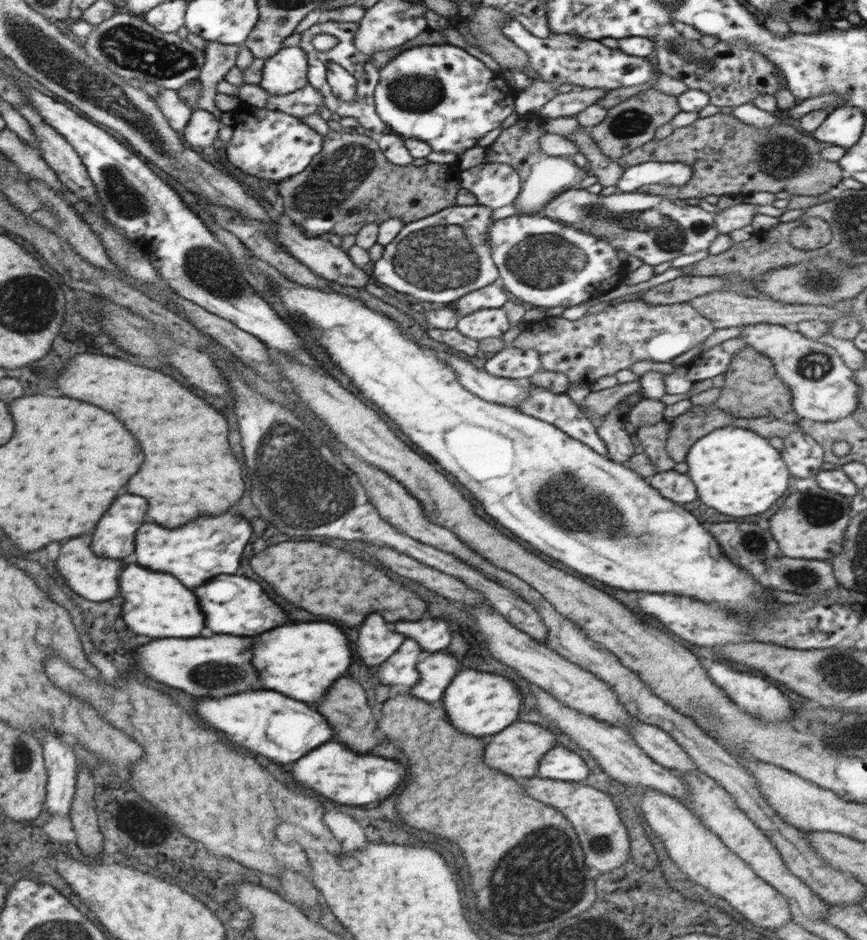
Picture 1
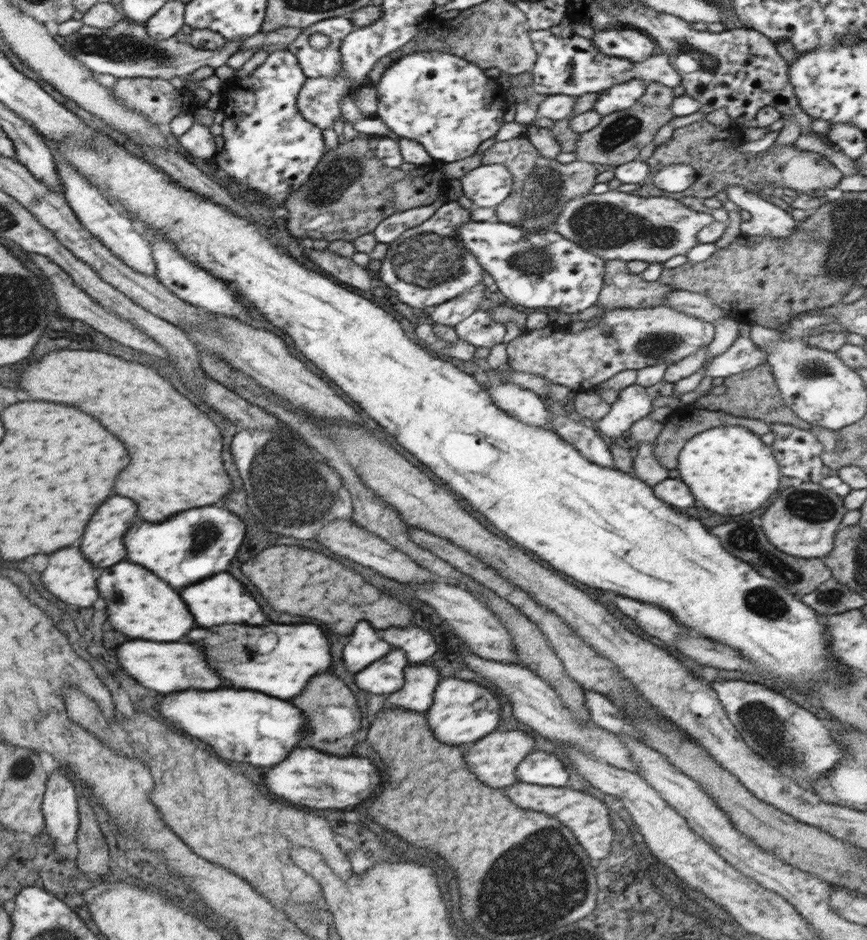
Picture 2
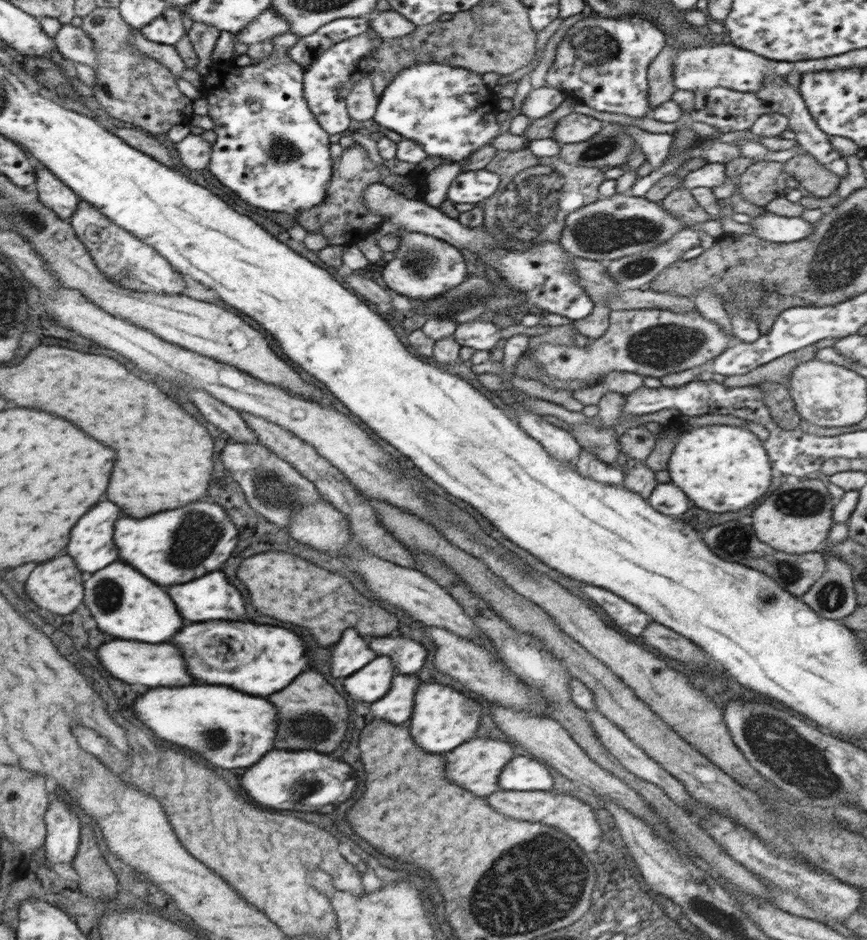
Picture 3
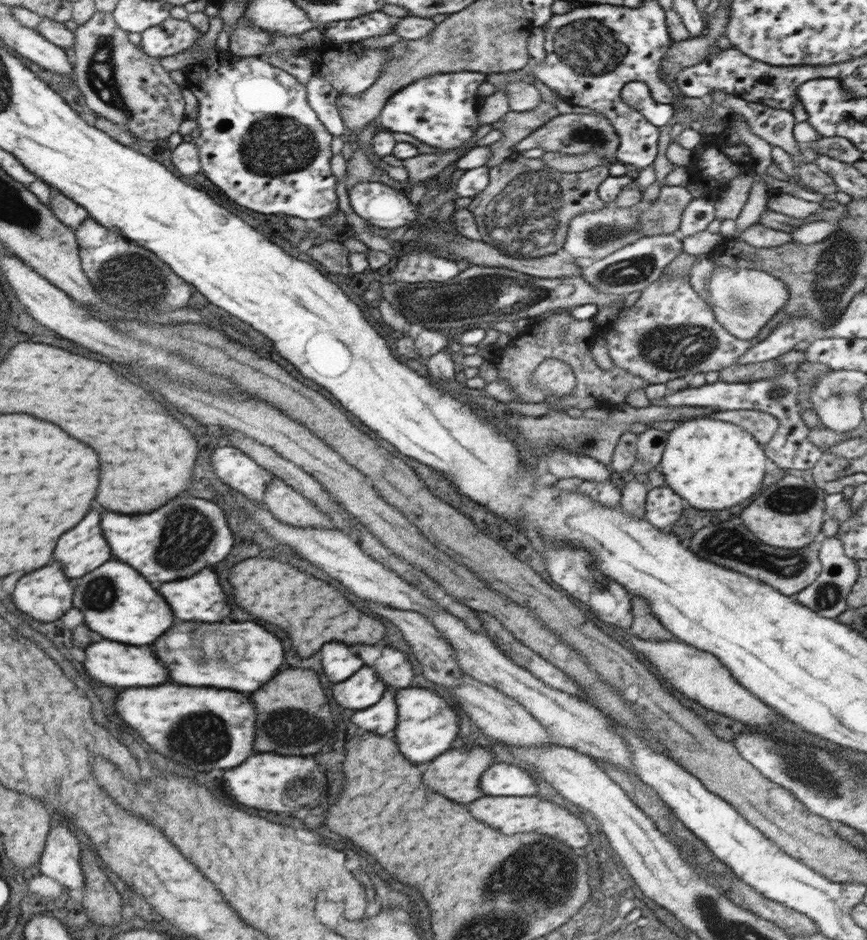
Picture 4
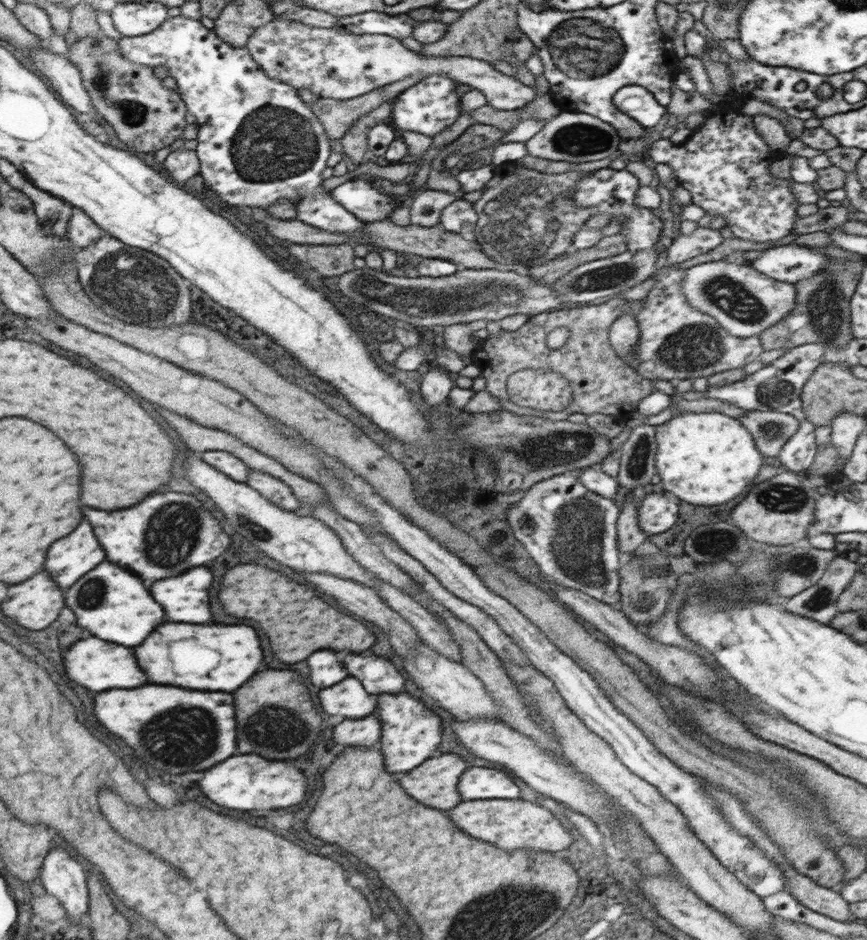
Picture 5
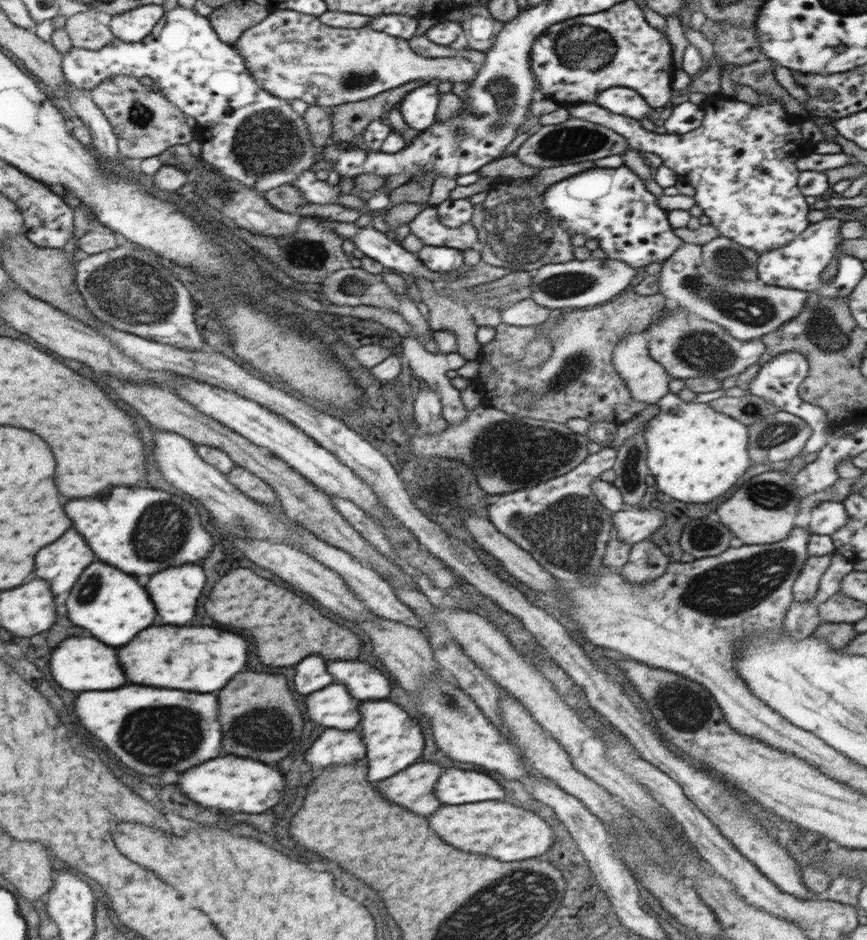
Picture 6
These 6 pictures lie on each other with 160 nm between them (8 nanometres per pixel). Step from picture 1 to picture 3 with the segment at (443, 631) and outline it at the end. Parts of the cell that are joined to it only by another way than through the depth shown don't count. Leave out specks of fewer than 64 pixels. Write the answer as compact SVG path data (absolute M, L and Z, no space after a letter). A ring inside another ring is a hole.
M395 633L382 637L369 636L366 641L378 656L391 658L396 673L415 674L424 666L427 648L413 639Z

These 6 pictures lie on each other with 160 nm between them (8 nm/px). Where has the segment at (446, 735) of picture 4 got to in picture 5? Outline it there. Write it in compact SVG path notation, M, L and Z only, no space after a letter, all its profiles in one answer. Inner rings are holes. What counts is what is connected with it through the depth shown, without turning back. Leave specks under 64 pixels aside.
M406 692L381 694L376 700L374 714L381 722L377 746L382 751L384 766L388 772L410 772L424 760L439 753L438 745L442 740L441 718L420 700L412 698Z

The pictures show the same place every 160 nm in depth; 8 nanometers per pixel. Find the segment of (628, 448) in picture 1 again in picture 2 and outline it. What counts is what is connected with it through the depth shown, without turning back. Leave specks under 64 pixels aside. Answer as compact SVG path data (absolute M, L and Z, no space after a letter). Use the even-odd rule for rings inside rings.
M664 379L653 386L632 385L618 392L618 398L611 404L610 411L595 426L606 438L618 438L641 418L654 409L653 402L657 397L673 396L675 382Z

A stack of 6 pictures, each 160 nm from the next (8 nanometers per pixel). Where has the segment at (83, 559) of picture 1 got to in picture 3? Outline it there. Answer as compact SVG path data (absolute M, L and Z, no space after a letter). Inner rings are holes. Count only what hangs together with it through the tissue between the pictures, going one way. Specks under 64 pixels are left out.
M60 556L36 566L24 586L30 600L52 614L70 614L84 598L82 570L70 556Z

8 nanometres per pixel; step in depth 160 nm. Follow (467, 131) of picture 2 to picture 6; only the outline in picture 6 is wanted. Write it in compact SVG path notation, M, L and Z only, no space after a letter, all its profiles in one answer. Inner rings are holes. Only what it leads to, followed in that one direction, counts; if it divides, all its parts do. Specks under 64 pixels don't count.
M425 84L409 92L398 105L403 120L417 132L436 122L436 111L441 99L437 84Z

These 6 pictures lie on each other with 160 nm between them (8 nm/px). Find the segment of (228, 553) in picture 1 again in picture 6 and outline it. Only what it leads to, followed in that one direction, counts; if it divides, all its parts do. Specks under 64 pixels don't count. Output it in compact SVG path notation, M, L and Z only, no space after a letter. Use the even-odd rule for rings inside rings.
M118 486L104 498L70 500L68 514L72 514L72 528L88 538L96 556L126 574L156 574L170 566L196 562L214 546L213 532L202 527L198 508L160 490Z

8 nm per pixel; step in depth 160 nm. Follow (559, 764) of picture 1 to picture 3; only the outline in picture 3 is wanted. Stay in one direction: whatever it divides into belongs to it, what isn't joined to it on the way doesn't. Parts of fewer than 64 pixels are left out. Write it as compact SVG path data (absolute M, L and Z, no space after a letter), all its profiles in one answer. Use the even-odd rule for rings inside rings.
M528 756L512 758L499 774L501 790L555 790L558 779L549 766Z

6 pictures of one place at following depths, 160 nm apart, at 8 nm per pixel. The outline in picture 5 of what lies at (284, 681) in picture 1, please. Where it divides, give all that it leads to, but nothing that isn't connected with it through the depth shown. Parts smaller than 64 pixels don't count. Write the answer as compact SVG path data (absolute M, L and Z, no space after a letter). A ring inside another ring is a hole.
M164 624L144 646L136 646L134 650L136 658L140 658L140 666L144 666L144 674L148 674L148 682L192 690L232 692L264 666L258 634L250 626Z

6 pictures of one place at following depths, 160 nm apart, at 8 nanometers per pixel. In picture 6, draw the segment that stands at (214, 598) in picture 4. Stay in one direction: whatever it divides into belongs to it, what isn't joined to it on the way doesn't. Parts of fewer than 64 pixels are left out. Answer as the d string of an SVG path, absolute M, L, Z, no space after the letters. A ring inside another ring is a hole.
M196 564L174 566L156 574L146 586L152 602L156 602L156 610L160 610L160 624L184 626L192 622L204 584L204 570Z

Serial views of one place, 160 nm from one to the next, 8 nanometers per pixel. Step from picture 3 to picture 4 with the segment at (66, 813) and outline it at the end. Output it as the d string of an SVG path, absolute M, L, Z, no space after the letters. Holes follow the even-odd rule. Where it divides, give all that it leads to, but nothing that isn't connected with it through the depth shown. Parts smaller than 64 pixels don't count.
M66 826L52 828L40 858L40 872L65 888L80 890L85 886L80 870L80 846Z

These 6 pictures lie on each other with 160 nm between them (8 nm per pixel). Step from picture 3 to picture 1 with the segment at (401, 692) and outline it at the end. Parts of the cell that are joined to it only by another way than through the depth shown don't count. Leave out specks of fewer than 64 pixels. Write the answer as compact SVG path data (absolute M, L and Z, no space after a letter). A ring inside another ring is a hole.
M445 650L429 653L417 664L420 678L414 687L405 691L426 703L440 703L452 679L462 670L459 660Z

